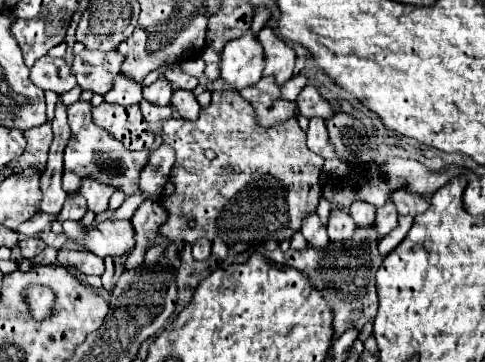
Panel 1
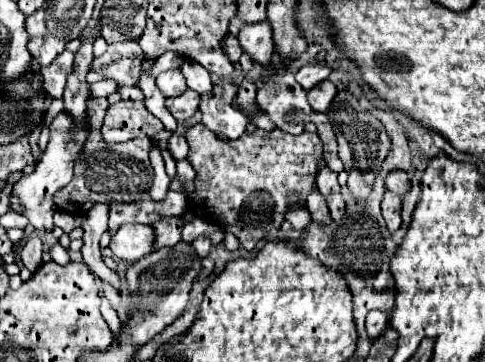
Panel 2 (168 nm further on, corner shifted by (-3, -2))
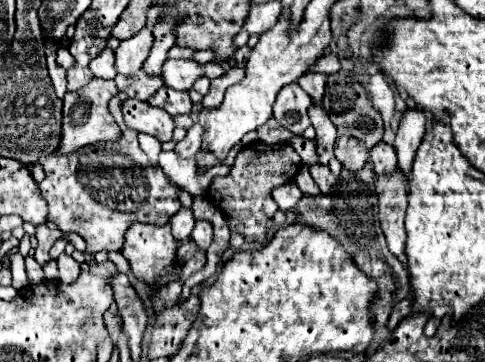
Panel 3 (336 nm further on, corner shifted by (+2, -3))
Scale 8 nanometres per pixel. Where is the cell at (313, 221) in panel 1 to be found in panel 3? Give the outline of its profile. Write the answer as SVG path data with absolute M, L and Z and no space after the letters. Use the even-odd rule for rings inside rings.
M302 165L302 167L300 167L300 175L296 175L296 185L300 187L300 191L302 191L302 193L308 193L308 195L318 195L318 193L320 193L320 189L316 187L314 179L310 177L310 173L308 173L308 167L306 167L306 165Z

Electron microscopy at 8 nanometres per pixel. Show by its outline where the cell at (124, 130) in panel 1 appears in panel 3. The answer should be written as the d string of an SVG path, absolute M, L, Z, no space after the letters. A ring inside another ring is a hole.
M126 99L122 105L122 113L128 127L140 133L150 133L162 143L172 141L172 131L176 125L174 125L174 119L164 109L152 107L136 99Z

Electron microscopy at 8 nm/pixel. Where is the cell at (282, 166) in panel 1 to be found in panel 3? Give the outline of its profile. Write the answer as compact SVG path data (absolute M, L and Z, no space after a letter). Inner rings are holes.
M258 143L254 149L242 149L238 153L232 171L226 177L214 179L208 191L208 197L223 212L232 231L238 231L244 237L252 237L254 241L264 243L266 225L272 219L272 215L278 211L278 205L270 193L274 187L292 181L298 173L300 163L302 159L290 145L280 143L280 145L268 147L264 143Z

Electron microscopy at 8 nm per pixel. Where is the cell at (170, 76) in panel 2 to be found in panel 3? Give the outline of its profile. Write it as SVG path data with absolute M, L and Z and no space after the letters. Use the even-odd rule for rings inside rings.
M168 59L162 65L162 75L164 83L176 91L188 91L196 79L208 77L216 79L224 75L224 67L216 61L210 61L206 65L200 65L194 59Z

